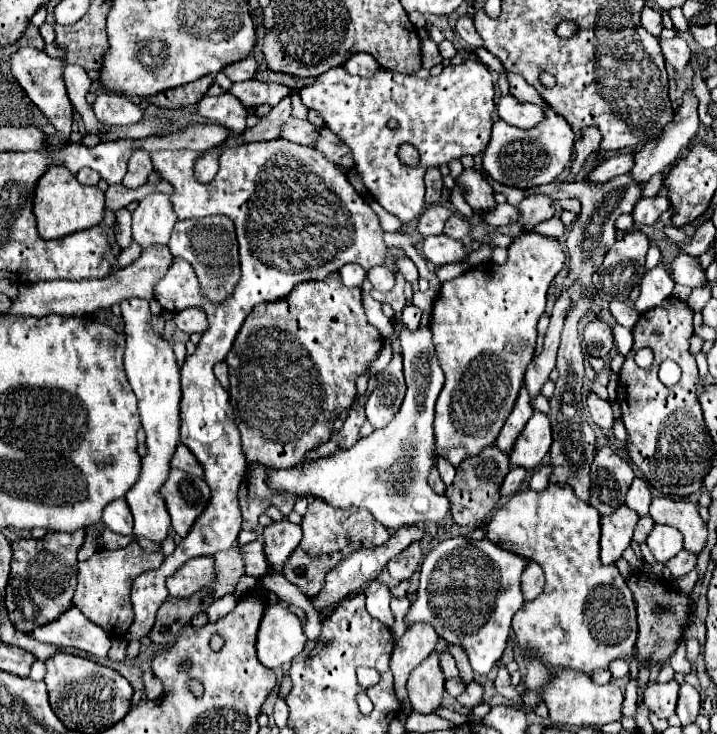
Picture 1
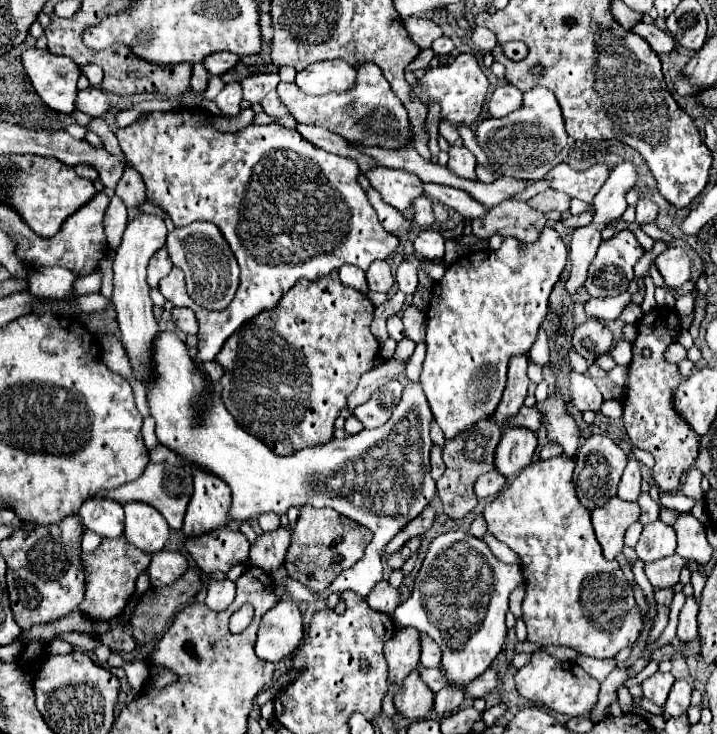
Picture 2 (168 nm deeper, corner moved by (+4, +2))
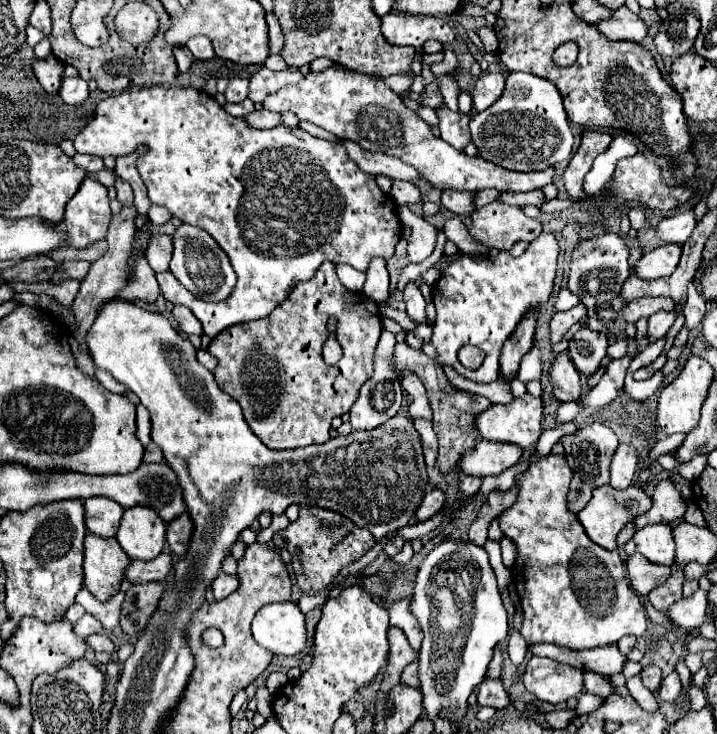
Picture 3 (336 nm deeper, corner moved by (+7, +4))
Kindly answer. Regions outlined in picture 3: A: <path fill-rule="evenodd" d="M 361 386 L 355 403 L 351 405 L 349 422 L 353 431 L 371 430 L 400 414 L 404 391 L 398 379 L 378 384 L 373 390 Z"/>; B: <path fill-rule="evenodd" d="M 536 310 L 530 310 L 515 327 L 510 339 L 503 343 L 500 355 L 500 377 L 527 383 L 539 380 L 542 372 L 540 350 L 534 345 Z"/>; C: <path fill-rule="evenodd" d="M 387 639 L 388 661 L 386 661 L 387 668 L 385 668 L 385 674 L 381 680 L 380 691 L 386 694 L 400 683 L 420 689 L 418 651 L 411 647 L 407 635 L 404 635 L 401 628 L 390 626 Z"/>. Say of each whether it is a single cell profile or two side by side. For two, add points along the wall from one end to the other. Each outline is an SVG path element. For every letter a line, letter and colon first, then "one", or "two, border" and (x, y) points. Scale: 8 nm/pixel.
A: one
B: two, border (534, 345), (520, 359), (516, 377)
C: two, border (417, 661), (413, 660), (400, 673), (400, 682)

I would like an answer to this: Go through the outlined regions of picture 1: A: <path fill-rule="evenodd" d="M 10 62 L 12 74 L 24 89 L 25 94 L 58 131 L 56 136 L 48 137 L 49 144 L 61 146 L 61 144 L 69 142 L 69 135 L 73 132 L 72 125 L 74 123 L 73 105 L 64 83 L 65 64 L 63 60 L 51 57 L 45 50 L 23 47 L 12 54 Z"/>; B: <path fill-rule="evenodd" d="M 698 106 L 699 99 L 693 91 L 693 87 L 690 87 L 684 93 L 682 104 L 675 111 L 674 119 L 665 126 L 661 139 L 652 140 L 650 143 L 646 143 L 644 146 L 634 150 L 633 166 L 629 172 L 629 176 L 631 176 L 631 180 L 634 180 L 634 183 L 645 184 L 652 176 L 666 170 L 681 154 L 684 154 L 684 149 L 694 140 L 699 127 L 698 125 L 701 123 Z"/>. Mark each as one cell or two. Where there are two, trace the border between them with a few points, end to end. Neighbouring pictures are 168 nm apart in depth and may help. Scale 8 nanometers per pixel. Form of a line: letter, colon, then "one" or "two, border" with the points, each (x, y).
A: one
B: one

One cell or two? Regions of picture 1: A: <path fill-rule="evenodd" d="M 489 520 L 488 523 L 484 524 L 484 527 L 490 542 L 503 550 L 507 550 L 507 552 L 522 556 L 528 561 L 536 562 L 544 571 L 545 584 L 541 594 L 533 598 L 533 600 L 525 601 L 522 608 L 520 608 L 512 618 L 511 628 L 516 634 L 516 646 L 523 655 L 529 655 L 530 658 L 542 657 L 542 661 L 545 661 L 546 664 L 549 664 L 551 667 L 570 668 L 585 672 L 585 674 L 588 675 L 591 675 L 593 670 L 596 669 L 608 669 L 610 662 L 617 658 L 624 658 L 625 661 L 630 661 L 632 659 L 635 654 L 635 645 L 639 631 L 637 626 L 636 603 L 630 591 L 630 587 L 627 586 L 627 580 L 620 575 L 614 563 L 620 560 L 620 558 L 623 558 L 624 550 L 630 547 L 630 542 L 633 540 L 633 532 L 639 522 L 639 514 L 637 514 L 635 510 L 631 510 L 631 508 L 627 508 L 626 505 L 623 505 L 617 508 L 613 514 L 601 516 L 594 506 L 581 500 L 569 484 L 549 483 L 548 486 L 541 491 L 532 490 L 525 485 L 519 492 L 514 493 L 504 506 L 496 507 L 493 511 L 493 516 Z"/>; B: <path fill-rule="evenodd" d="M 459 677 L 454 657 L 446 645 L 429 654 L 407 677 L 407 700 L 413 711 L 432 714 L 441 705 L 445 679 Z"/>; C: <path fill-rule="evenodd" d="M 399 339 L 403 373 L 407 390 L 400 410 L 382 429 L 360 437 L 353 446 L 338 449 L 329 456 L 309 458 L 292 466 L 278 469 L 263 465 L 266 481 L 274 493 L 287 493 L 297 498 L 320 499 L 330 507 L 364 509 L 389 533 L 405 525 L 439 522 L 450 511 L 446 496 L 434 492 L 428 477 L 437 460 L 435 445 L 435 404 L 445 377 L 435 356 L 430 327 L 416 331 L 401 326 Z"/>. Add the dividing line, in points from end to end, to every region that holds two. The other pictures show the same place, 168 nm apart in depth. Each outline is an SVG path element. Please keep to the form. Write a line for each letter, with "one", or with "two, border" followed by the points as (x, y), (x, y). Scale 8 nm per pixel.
A: two, border (601, 516), (599, 518), (599, 559), (605, 564), (613, 564)
B: two, border (438, 650), (438, 667), (445, 678)
C: one

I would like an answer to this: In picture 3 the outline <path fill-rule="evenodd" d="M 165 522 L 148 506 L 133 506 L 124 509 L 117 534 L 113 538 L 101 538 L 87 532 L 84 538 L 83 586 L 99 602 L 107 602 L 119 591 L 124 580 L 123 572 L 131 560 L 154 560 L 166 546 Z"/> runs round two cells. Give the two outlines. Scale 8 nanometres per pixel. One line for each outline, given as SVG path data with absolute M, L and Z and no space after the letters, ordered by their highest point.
M148 506L124 509L115 539L130 560L154 560L166 546L165 522Z
M88 531L84 538L83 586L99 602L107 602L118 593L129 562L117 539L101 538Z

